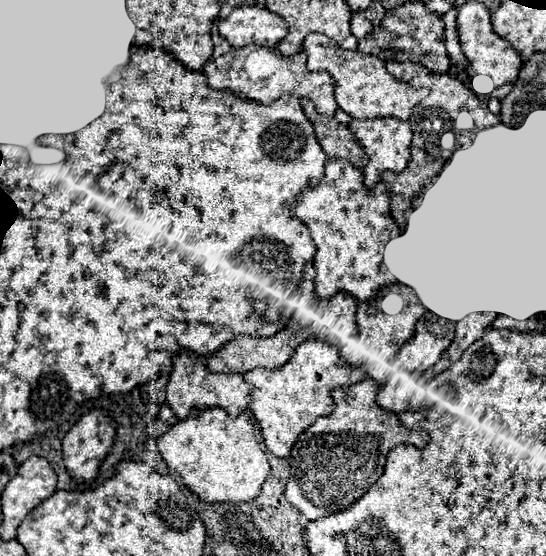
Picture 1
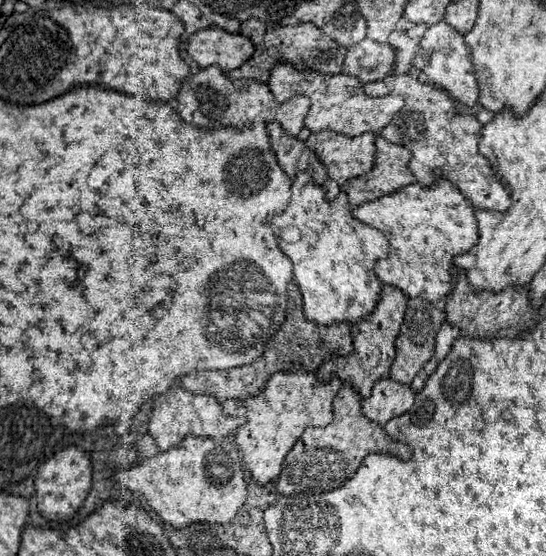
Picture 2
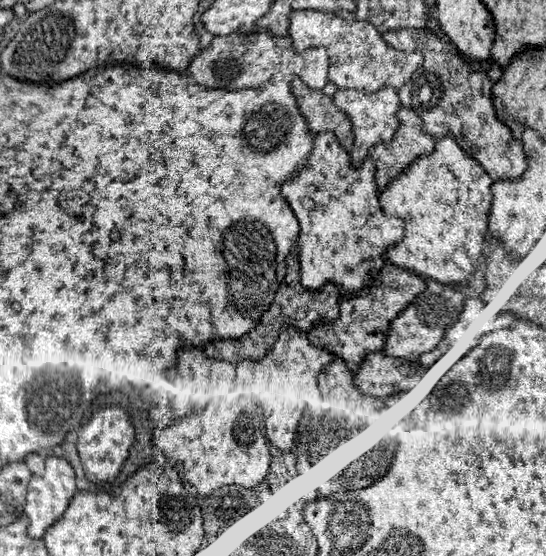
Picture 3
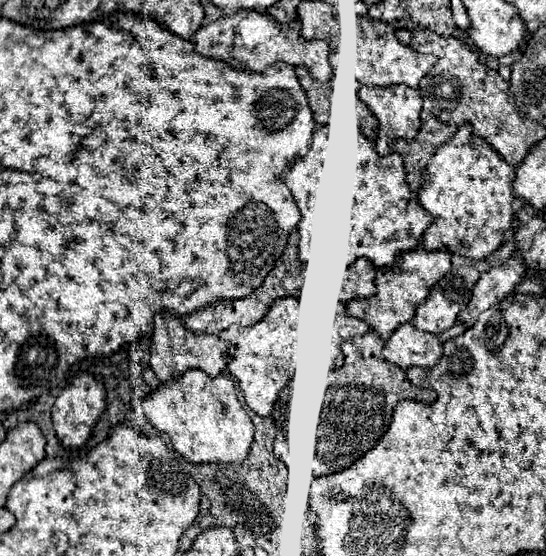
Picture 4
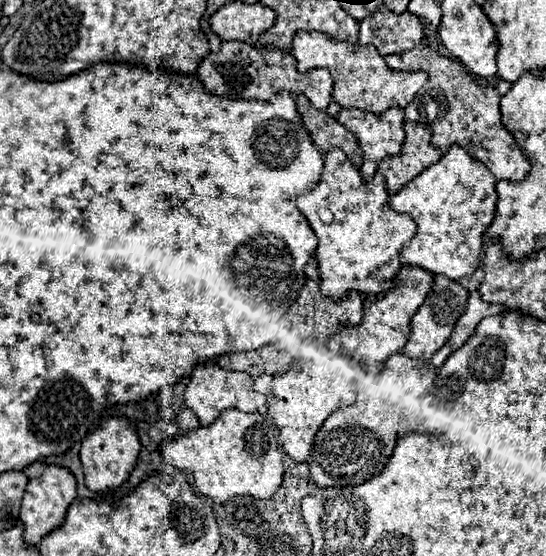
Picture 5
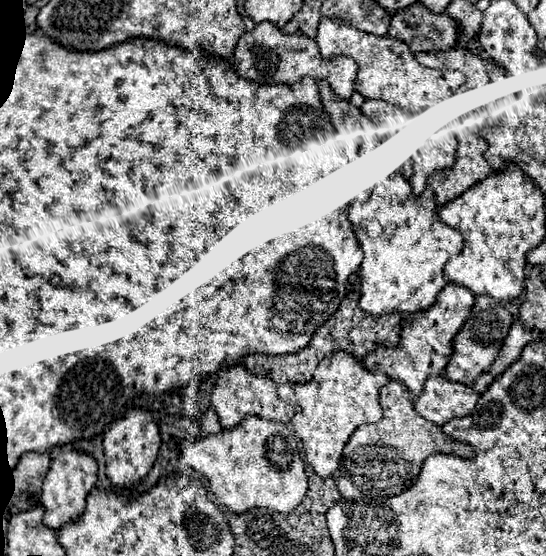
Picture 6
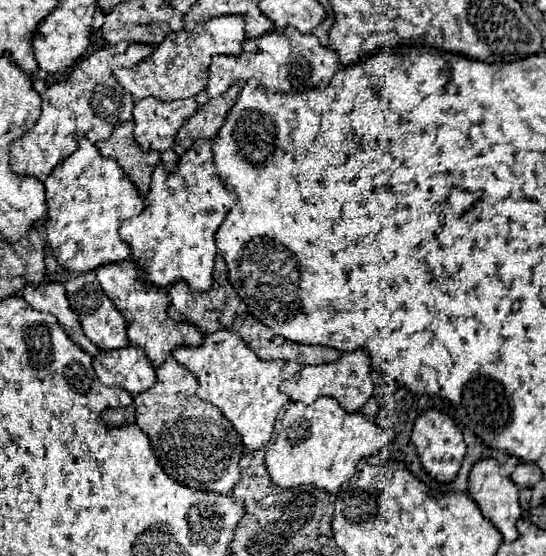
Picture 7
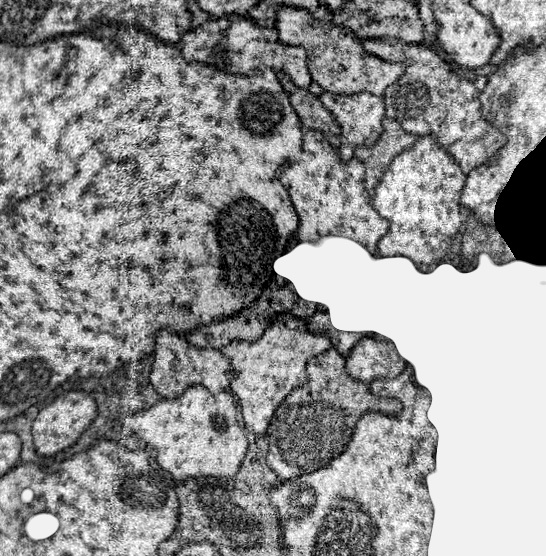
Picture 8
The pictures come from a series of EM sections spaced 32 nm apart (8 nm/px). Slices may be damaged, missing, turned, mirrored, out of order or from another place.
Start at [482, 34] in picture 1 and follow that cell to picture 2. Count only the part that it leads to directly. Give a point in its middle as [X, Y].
[443, 56]

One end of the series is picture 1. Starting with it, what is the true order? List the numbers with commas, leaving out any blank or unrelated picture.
1, 4, 8, 7, 3, 5, 6, 2

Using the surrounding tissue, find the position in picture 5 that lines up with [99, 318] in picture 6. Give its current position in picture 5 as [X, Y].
[74, 353]

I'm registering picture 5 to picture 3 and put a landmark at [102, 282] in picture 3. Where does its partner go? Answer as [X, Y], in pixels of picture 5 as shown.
[118, 292]

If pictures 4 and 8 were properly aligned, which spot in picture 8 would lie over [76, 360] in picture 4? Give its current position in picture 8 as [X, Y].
[67, 377]

